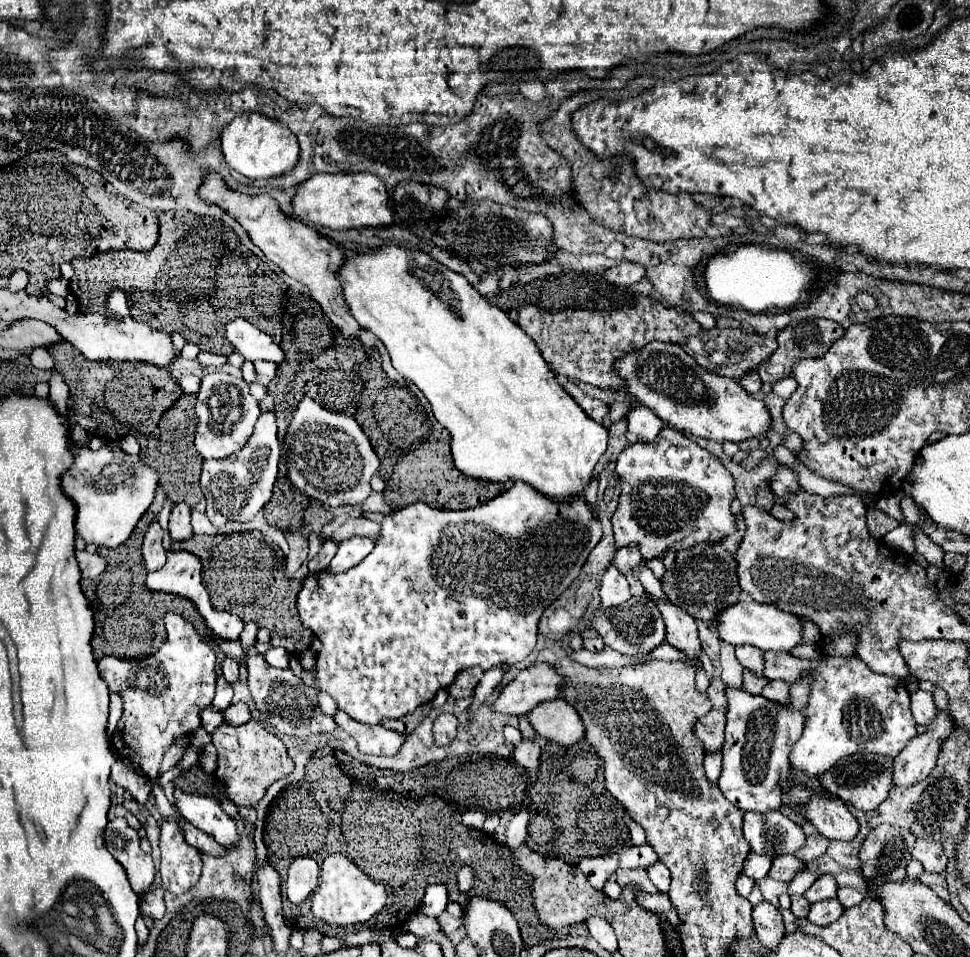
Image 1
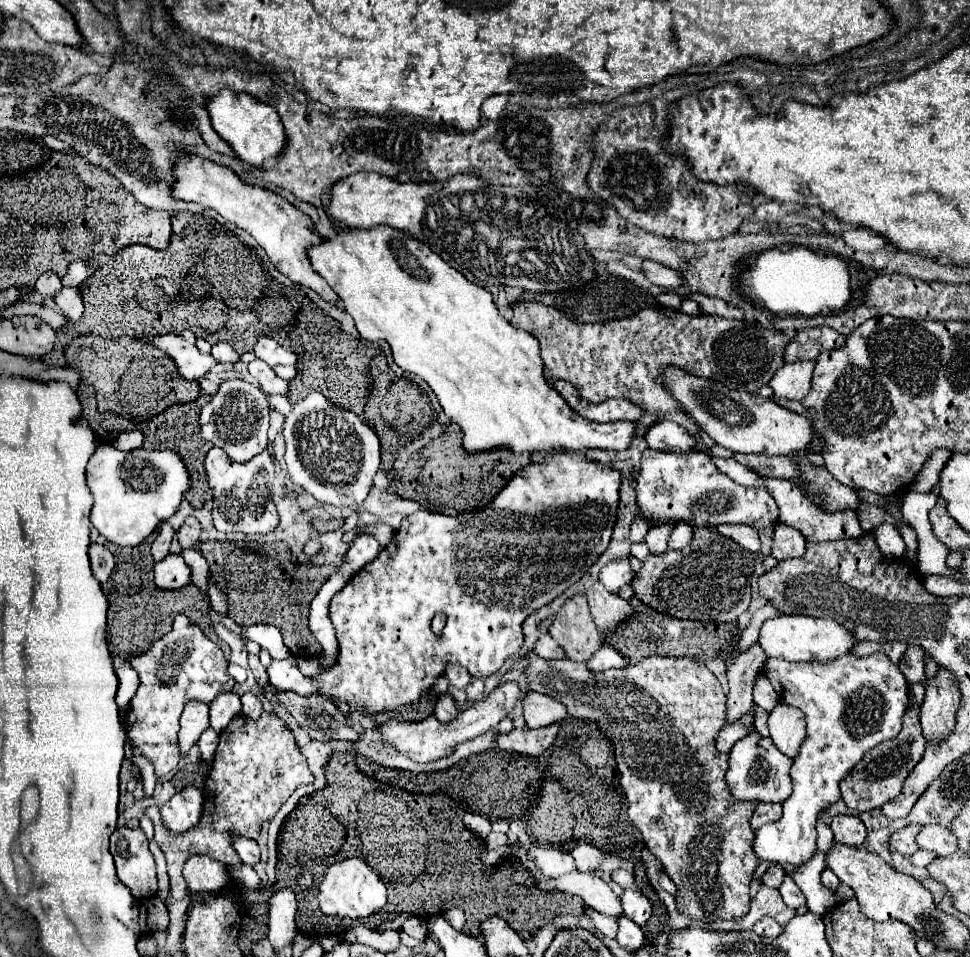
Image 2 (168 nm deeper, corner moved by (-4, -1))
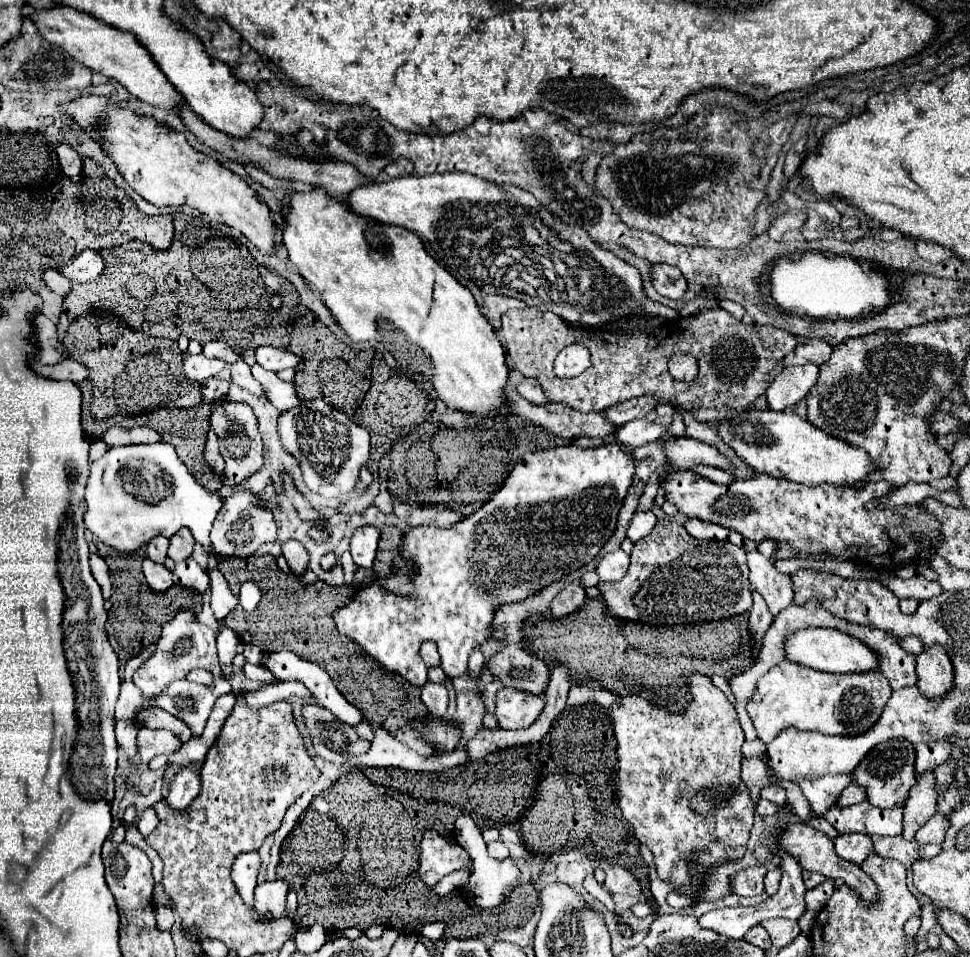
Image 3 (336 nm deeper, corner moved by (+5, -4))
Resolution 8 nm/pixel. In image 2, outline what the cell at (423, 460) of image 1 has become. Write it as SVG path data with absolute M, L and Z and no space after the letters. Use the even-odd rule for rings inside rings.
M457 424L451 426L451 432L443 432L439 436L439 428L435 428L437 436L425 434L425 438L417 444L419 448L407 458L403 470L395 470L393 480L389 482L389 492L415 500L423 504L431 512L441 512L449 516L459 516L463 512L473 512L481 506L487 506L503 486L513 478L515 472L523 470L531 456L515 456L511 452L495 450L481 452L479 456L471 456L461 448L461 430ZM455 452L465 452L465 458L455 460Z

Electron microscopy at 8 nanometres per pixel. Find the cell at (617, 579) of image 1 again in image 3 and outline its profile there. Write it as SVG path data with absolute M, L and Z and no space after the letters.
M616 549L602 557L596 571L600 581L620 581L626 575L628 565L630 565L630 555L626 555L622 549Z

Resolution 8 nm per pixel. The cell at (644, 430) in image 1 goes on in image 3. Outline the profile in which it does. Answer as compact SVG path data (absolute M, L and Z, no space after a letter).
M680 437L676 441L666 441L666 453L668 461L672 465L678 465L680 469L692 469L696 465L708 465L718 467L722 471L732 471L732 461L722 455L716 447L706 445L692 437Z

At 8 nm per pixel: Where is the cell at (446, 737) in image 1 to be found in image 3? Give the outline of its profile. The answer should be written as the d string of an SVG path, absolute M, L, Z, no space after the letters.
M426 681L426 685L422 687L420 699L422 699L422 703L428 707L428 711L430 711L434 717L442 717L442 715L446 713L448 693L446 693L446 687L444 687L444 685Z

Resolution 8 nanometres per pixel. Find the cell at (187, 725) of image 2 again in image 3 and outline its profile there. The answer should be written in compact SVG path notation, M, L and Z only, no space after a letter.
M144 709L144 711L138 715L138 721L140 721L142 727L172 731L182 743L186 743L186 741L192 737L192 733L188 731L186 723L182 723L180 719L174 719L172 715L168 715L168 713L162 711L162 709Z

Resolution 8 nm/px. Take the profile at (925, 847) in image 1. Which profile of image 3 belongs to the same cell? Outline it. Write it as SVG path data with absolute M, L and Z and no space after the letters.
M936 813L932 819L928 819L928 821L916 831L916 841L918 841L918 843L942 843L948 827L950 827L948 817L942 815L942 813Z

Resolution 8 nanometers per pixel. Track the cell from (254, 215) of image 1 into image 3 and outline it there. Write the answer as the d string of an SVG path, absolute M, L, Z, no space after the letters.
M90 95L60 105L60 111L94 137L104 153L114 161L126 183L148 203L156 207L188 205L206 213L212 221L226 223L242 231L264 255L274 253L274 231L278 229L270 217L266 203L238 175L220 165L212 155L196 151L182 133L170 129L148 115L132 113L114 105L106 97Z

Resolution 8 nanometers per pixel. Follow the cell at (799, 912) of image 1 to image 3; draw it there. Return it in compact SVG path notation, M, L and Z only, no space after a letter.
M772 869L766 873L766 879L764 879L764 891L768 895L774 895L774 891L778 891L778 883L780 883L780 869Z

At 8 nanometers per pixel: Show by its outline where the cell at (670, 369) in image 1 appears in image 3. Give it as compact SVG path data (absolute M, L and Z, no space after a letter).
M744 411L742 415L734 415L732 419L722 421L718 433L756 473L788 479L808 487L822 483L836 487L856 487L858 483L866 481L872 471L878 471L864 449L828 435L826 431L810 425L808 419L802 419L790 411Z

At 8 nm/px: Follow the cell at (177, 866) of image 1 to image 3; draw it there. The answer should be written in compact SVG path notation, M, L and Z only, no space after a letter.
M188 763L186 767L182 767L172 785L170 785L170 793L166 797L168 805L174 807L174 809L186 809L194 799L196 795L200 793L200 767L202 763Z

